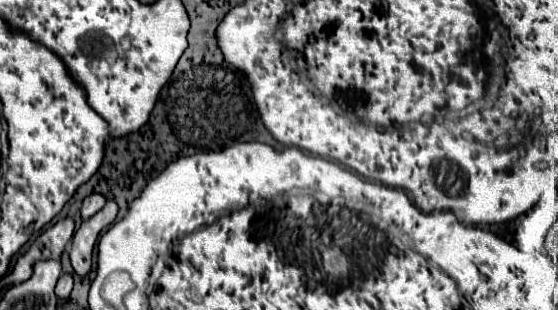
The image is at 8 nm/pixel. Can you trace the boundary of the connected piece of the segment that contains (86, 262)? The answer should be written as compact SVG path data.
M108 200L102 210L98 210L92 218L84 220L82 226L74 232L72 248L70 248L70 262L76 274L86 276L92 268L92 250L98 240L98 234L106 230L118 212L118 204L114 200Z

